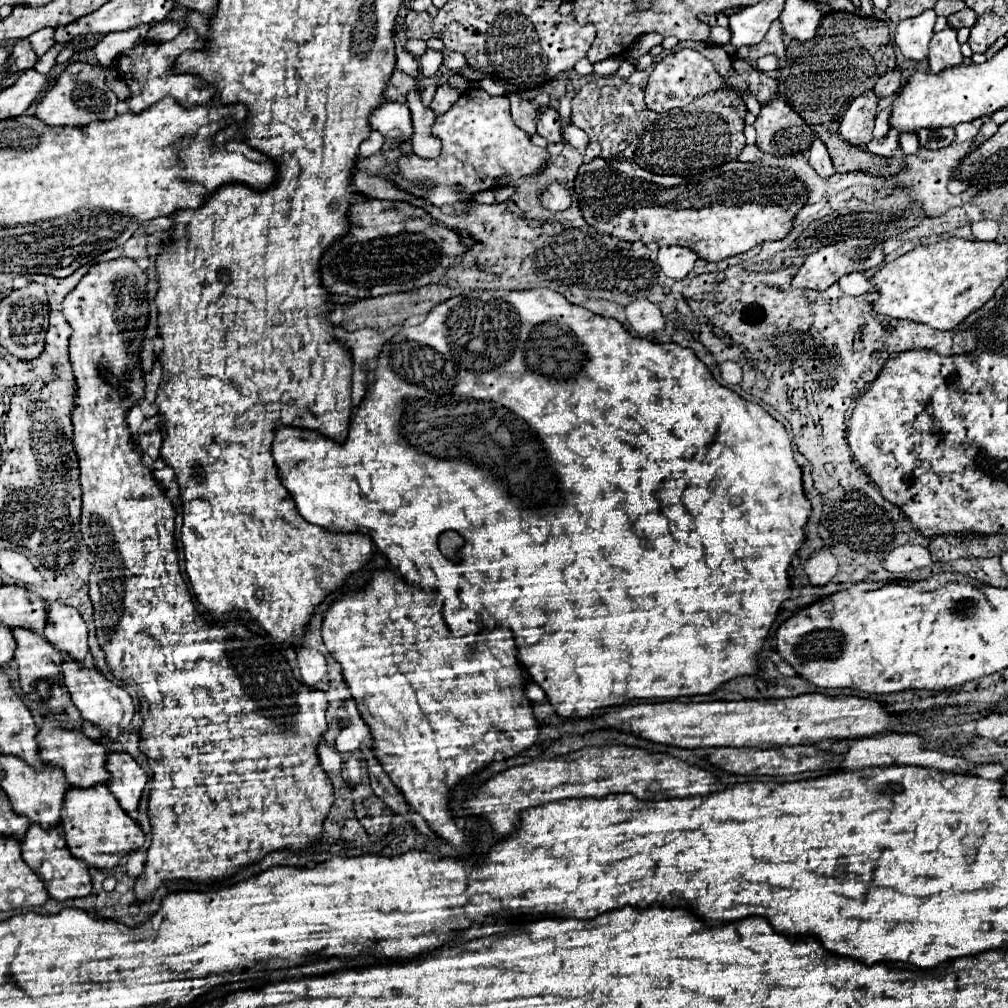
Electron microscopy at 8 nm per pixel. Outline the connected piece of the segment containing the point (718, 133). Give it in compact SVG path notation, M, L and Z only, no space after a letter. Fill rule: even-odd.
M635 70L629 78L609 76L585 84L573 98L571 120L601 144L603 158L635 158L635 162L653 174L693 176L695 172L717 168L731 162L745 148L743 118L745 102L731 86L719 88L701 96L687 108L677 108L665 114L655 114L645 108L643 90L648 82L648 70Z

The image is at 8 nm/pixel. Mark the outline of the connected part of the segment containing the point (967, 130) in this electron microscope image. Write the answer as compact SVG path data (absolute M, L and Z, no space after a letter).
M973 120L973 122L965 122L965 124L957 124L955 126L955 134L957 134L957 140L959 142L965 142L965 140L973 140L977 136L977 132L981 130L983 126L983 120Z

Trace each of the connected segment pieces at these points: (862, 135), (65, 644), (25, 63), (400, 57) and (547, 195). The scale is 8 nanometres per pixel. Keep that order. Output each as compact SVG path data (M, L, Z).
M869 90L853 100L839 126L839 134L843 136L843 140L849 140L851 144L857 144L861 148L867 146L867 142L873 138L877 104L879 98L875 90Z
M59 600L47 606L47 626L43 634L57 650L73 656L81 664L89 654L87 626L81 614Z
M23 38L11 50L11 64L7 68L7 76L15 74L15 72L25 72L25 70L33 68L35 62L37 62L37 54L31 48L31 42L27 38Z
M399 38L394 40L395 50L397 50L397 68L405 70L409 76L417 76L419 74L419 62L405 50L405 42Z
M551 182L543 192L541 192L541 206L553 212L559 210L567 210L571 206L571 196L569 190L559 184L559 182Z

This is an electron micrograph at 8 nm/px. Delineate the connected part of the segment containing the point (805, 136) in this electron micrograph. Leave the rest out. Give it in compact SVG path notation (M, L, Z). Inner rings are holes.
M781 98L761 106L755 130L757 146L777 156L807 154L809 144L815 140L813 130Z

